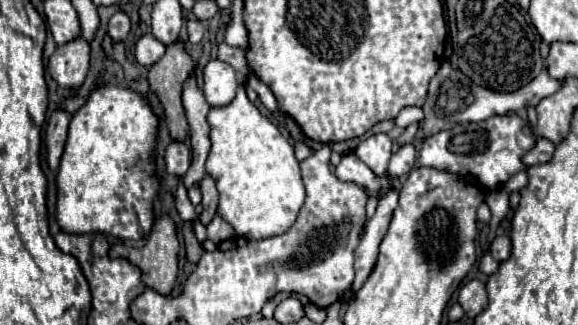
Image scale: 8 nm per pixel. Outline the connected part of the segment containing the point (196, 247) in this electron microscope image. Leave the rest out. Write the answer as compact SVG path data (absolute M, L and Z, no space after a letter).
M184 223L182 235L184 235L184 243L186 243L186 255L188 255L188 261L190 261L190 263L198 263L198 259L200 259L202 253L204 253L204 249L202 249L202 245L198 243L198 239L196 239L196 235L194 235L192 223Z

